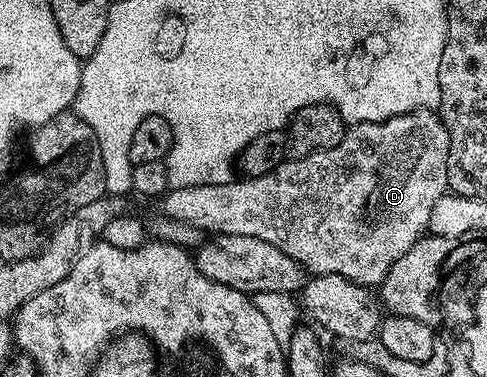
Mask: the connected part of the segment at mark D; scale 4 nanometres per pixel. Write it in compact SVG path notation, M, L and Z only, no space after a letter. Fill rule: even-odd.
M429 109L411 111L382 123L350 126L335 149L311 153L302 159L286 158L271 173L219 185L174 187L163 199L165 215L173 223L196 227L214 236L259 237L259 241L268 241L287 253L310 276L338 275L373 289L387 277L391 265L426 234L436 202L449 191L448 152L449 138L440 114Z

